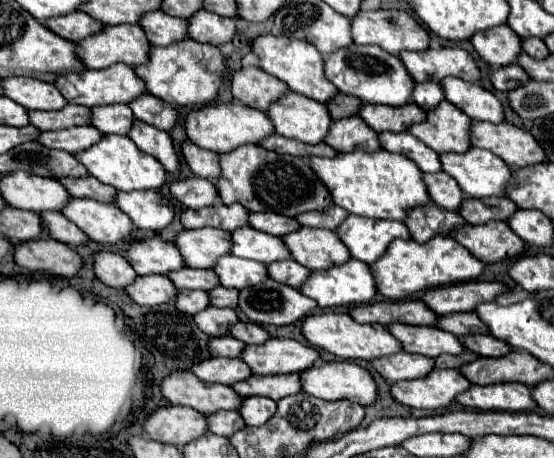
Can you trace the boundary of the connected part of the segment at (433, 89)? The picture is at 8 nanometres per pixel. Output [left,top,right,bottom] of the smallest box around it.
[412,82,442,110]

